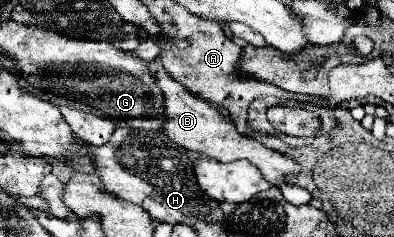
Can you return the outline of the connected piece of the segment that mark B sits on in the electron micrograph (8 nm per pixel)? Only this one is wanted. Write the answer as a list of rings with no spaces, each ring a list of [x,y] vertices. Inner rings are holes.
[[[156,59],[147,62],[153,76],[157,78],[157,84],[163,92],[163,134],[173,140],[175,144],[179,144],[185,150],[193,150],[199,152],[203,156],[209,156],[217,162],[235,162],[235,160],[247,160],[253,166],[257,166],[263,174],[263,178],[267,182],[271,182],[273,186],[283,184],[287,174],[299,174],[301,166],[297,166],[291,158],[265,148],[261,142],[257,142],[255,138],[247,138],[243,134],[239,134],[231,122],[231,118],[221,116],[217,112],[217,106],[213,102],[205,102],[203,98],[197,98],[195,94],[189,94],[189,90],[185,90],[185,86],[181,86],[177,80],[169,78],[165,72],[161,62]]]

